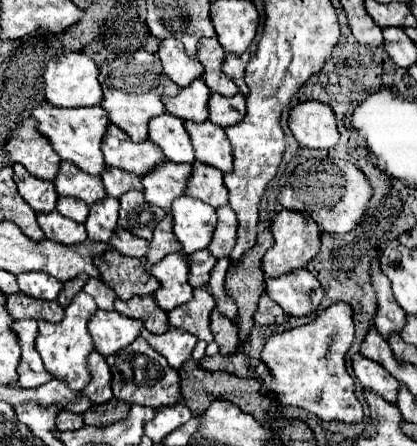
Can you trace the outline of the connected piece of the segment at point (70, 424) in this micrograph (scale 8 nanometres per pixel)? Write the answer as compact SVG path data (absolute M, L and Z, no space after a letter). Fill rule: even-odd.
M59 412L57 414L57 430L79 430L83 426L83 418L81 414L73 414L73 412Z

